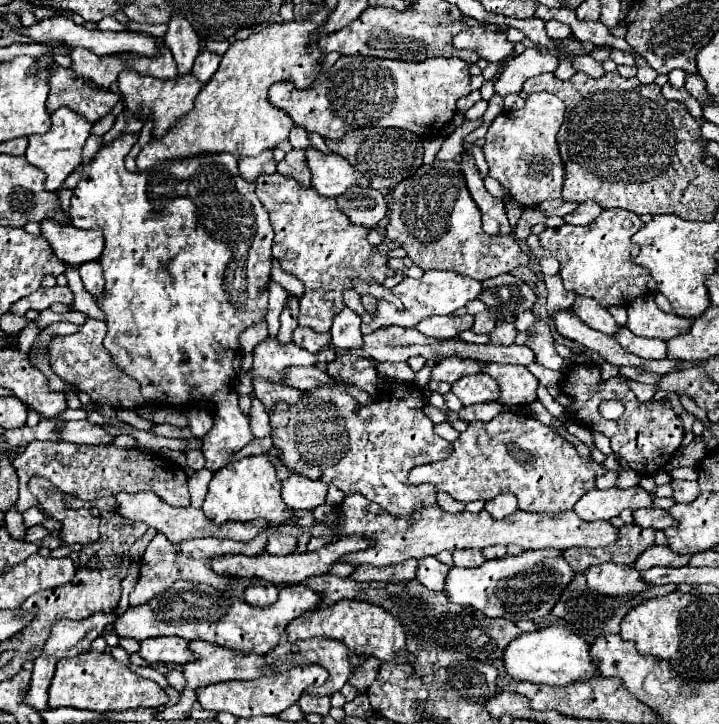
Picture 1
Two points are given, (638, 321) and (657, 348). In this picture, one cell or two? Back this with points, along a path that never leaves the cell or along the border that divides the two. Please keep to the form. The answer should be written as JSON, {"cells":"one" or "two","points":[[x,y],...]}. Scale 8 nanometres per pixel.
{"cells":"two","points":[[626,326],[628,327],[628,330],[630,330],[630,332],[633,332],[636,336],[641,336],[644,338],[659,338],[660,340],[666,341]]}

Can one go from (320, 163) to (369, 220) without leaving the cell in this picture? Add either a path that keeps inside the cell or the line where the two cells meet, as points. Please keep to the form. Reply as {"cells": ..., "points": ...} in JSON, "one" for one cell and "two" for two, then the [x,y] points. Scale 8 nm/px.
{"cells":"two","points":[[335,198],[340,196],[340,194],[346,192],[348,188],[354,187],[355,185],[365,187],[368,187],[369,185]]}

